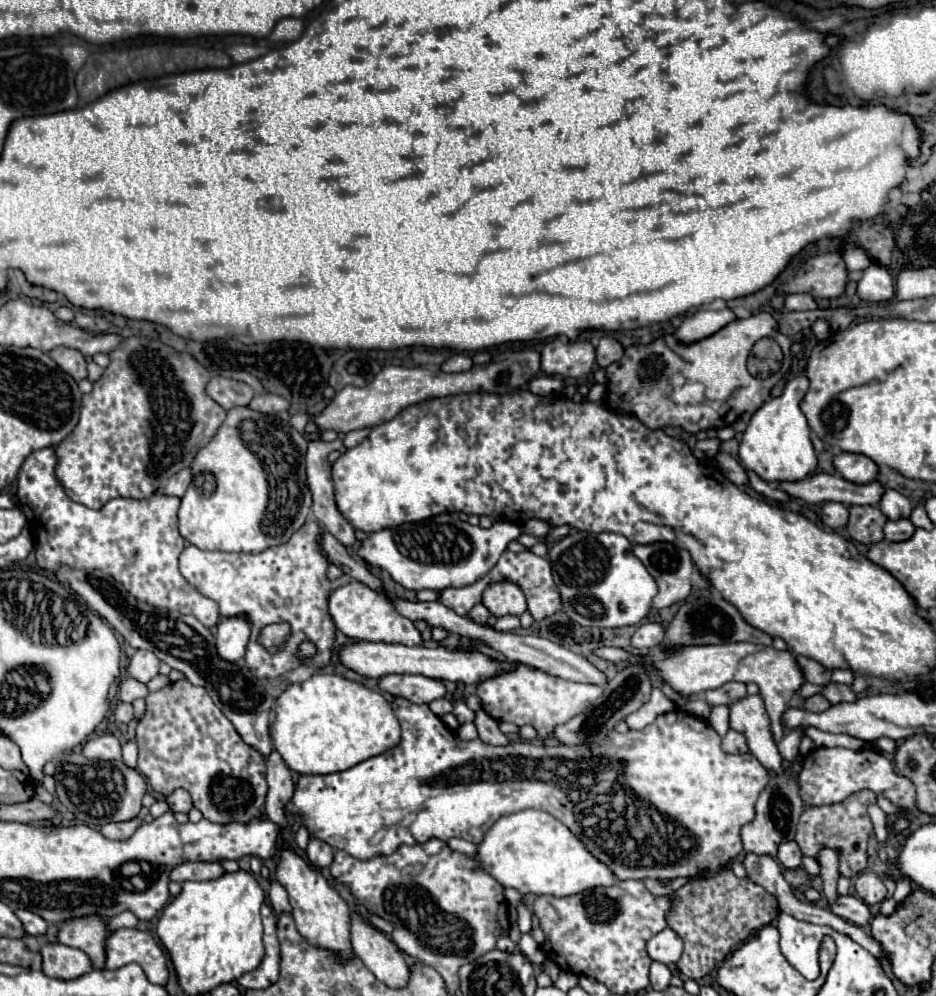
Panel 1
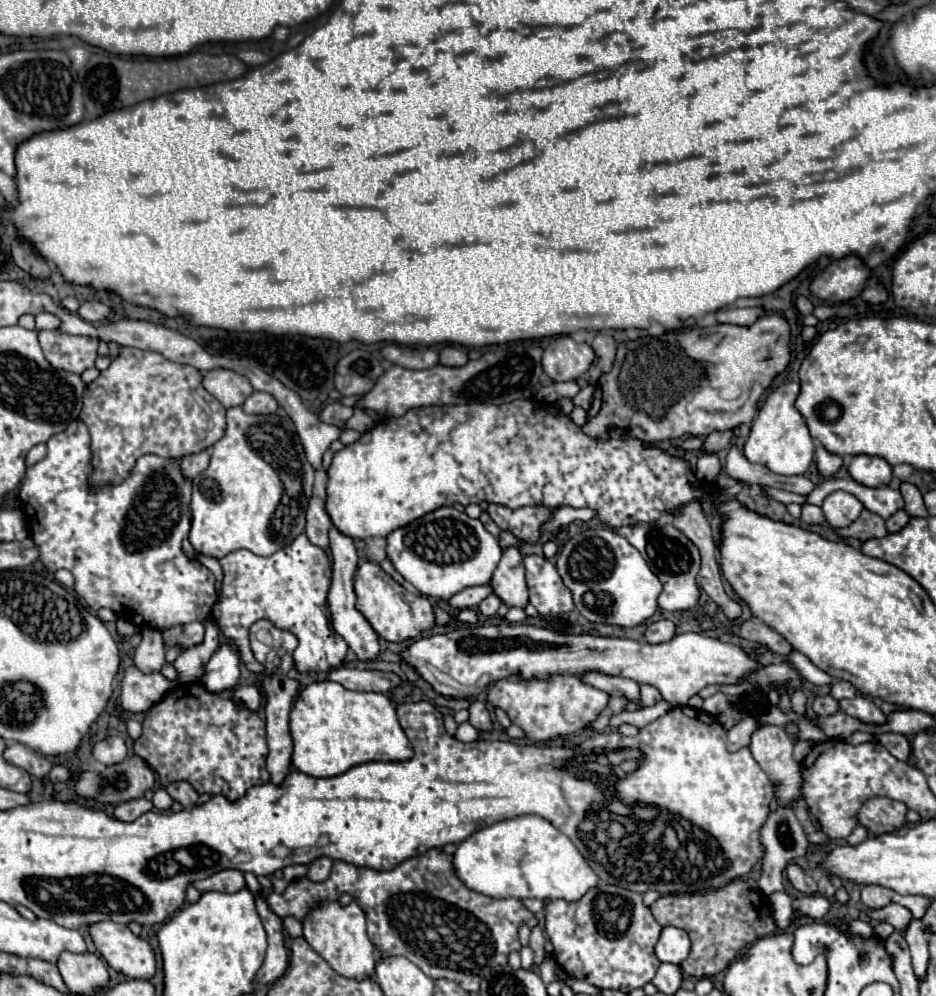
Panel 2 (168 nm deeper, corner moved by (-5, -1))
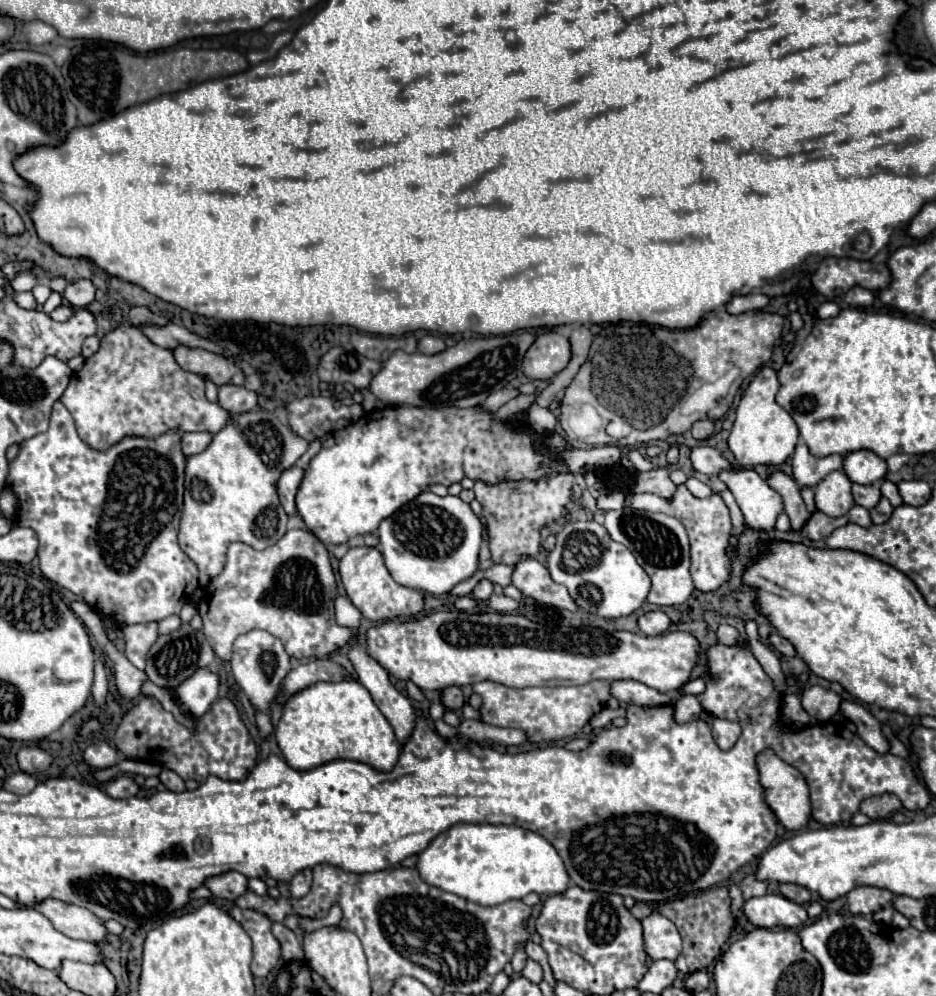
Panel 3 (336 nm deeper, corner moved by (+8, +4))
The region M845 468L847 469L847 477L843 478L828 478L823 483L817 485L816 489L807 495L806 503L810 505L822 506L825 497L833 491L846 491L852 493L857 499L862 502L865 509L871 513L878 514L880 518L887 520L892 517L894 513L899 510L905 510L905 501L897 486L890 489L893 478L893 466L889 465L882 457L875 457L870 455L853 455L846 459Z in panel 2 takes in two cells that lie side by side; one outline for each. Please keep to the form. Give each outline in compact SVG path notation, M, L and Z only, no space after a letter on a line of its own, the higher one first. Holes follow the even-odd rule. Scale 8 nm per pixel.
M853 455L846 459L845 468L848 478L865 487L878 487L894 481L893 466L882 457Z
M848 477L828 478L823 483L817 485L816 489L807 495L806 503L810 505L822 506L825 497L833 491L846 491L852 493L862 502L865 509L871 513L878 514L880 518L887 520L899 510L905 510L905 501L897 486L890 489L892 485L886 484L878 487L865 487L856 483Z

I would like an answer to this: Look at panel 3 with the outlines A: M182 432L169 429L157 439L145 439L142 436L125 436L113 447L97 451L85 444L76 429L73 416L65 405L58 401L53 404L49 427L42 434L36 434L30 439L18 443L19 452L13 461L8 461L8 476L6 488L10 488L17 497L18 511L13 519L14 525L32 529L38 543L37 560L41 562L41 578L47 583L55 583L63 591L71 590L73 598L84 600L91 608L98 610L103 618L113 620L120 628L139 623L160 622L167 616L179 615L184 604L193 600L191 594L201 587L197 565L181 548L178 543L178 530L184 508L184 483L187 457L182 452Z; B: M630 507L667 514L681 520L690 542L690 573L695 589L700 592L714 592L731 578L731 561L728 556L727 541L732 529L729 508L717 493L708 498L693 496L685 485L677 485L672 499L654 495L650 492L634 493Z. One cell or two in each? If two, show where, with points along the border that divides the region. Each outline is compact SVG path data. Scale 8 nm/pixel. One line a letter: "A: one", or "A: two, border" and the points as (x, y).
A: one
B: one

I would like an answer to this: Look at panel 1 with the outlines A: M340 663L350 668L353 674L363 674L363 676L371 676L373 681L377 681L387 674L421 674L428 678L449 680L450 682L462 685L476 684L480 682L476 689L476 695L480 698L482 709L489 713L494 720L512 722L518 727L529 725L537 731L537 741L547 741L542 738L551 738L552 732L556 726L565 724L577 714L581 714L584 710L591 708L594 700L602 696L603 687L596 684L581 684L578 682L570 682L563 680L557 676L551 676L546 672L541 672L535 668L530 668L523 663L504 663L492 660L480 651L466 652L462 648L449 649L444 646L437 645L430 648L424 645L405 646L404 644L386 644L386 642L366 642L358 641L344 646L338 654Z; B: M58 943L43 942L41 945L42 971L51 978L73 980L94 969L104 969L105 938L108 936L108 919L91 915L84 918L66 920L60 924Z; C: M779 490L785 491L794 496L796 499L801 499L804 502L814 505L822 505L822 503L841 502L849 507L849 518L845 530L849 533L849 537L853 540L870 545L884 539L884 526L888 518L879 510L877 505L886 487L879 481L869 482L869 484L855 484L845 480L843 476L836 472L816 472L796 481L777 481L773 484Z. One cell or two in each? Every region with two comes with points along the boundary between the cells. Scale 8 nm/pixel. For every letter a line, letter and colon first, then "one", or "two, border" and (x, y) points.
A: two, border (514, 663), (513, 667), (508, 671), (497, 673), (479, 681)
B: two, border (58, 943), (64, 943), (80, 949), (91, 960), (94, 968)
C: two, border (876, 506), (853, 504), (849, 507)

